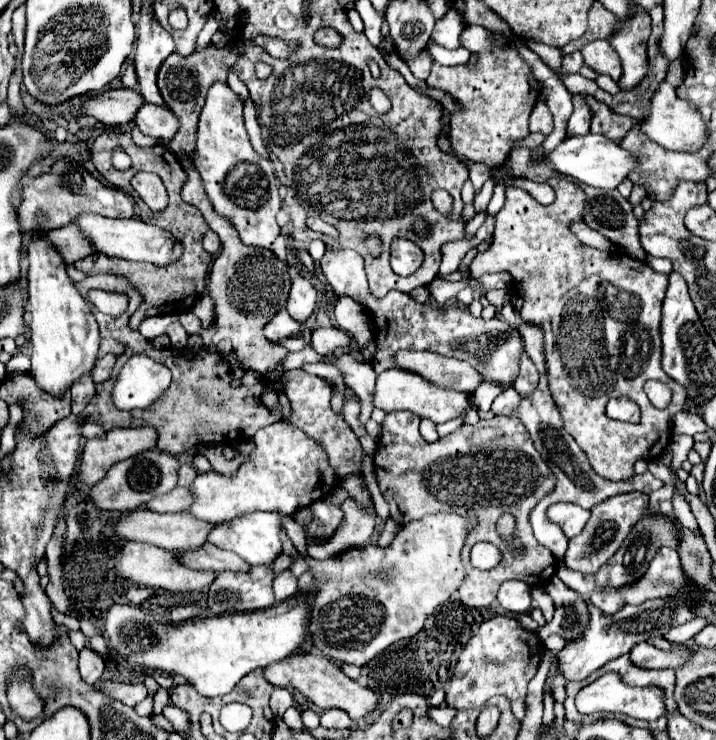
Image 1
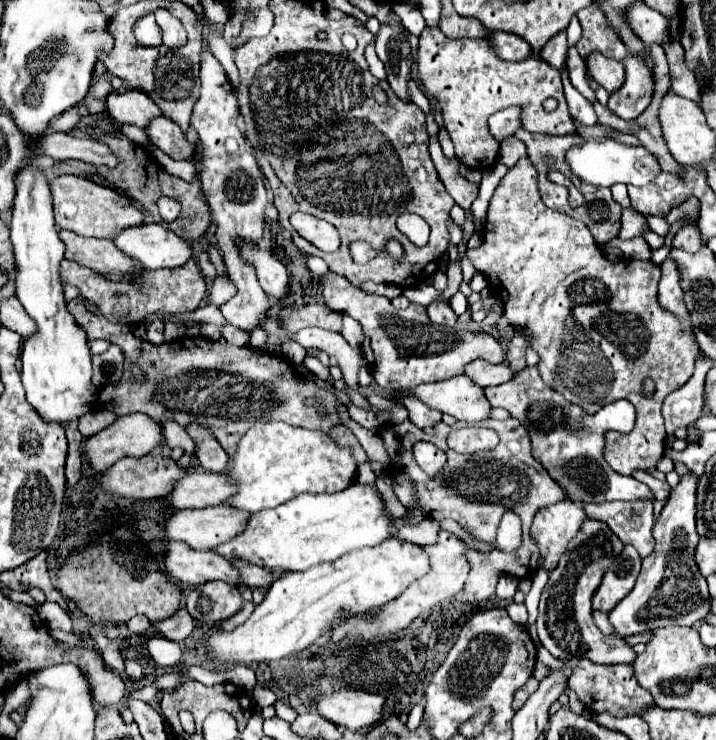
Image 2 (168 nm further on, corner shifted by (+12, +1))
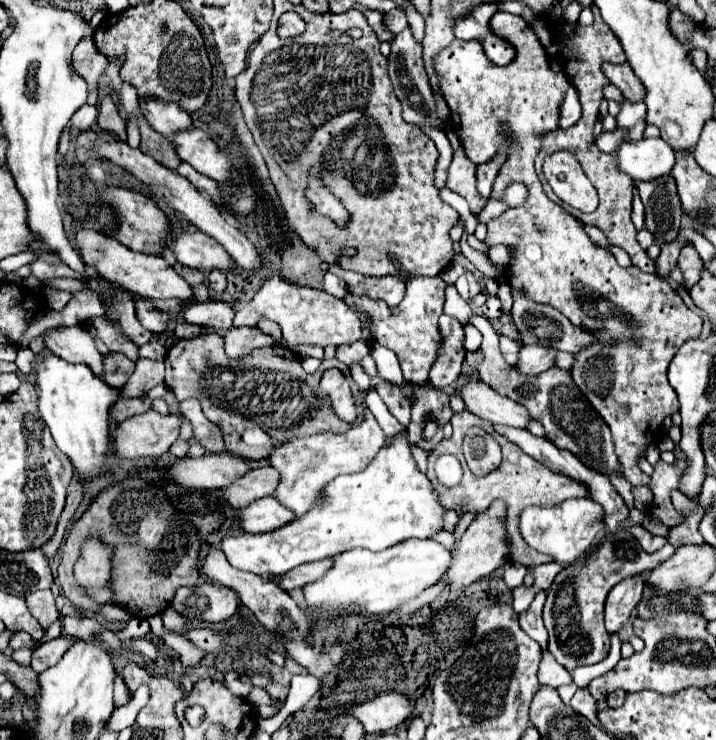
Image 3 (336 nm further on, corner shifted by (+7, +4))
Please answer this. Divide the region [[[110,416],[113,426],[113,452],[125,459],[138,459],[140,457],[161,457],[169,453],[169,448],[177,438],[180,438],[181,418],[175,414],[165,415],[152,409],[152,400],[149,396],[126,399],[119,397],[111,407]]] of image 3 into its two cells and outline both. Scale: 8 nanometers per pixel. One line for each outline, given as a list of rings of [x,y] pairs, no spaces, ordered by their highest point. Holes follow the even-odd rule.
[[[143,396],[142,398],[126,399],[119,397],[114,406],[111,407],[110,416],[112,417],[113,424],[118,424],[136,416],[144,414],[152,409],[152,400],[149,396]]]
[[[151,409],[115,424],[112,429],[113,452],[125,459],[161,457],[180,438],[181,418]]]

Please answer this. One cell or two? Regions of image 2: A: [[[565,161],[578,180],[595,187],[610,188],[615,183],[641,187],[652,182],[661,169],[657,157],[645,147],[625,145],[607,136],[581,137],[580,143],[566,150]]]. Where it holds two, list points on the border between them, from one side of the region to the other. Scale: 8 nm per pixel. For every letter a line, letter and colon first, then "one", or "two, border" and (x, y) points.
A: one

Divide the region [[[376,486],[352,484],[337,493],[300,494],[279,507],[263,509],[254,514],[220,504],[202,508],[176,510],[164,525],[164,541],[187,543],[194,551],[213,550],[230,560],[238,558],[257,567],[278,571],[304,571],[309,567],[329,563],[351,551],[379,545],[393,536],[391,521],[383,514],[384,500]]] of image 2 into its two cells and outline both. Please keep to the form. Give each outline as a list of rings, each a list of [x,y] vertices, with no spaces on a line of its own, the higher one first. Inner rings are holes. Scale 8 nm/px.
[[[352,484],[337,493],[300,494],[279,507],[249,514],[240,534],[216,546],[213,551],[228,560],[238,558],[278,573],[304,571],[351,551],[379,545],[392,538],[394,530],[383,514],[384,500],[376,488]]]
[[[223,504],[176,510],[164,525],[164,541],[187,543],[194,551],[214,550],[216,546],[239,535],[245,528],[247,519],[249,514]]]

